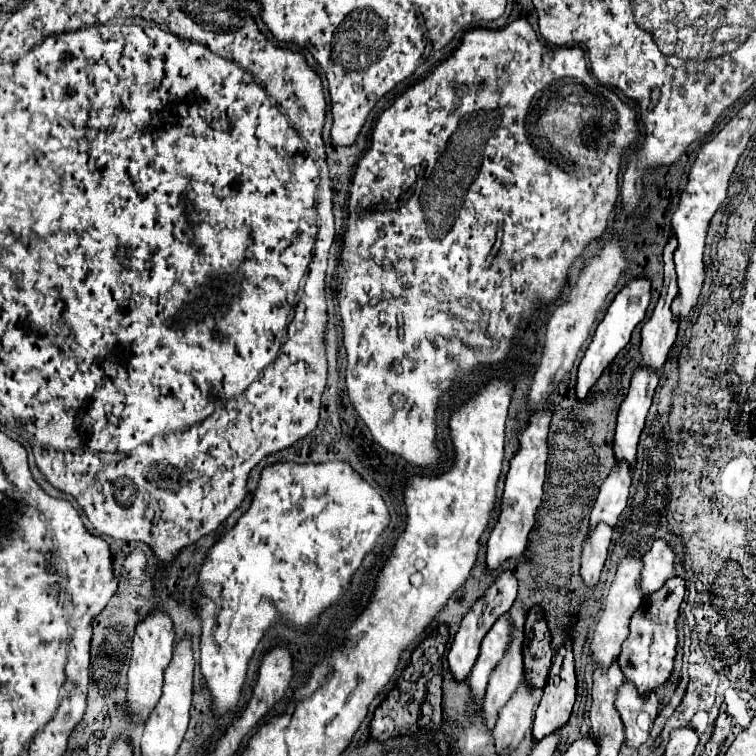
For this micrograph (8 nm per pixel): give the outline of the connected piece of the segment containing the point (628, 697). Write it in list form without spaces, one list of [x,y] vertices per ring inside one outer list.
[[[629,682],[619,688],[615,708],[623,720],[625,744],[629,748],[639,748],[643,742],[647,742],[653,720],[657,716],[657,706],[659,706],[659,700],[653,692],[641,698],[635,686]]]

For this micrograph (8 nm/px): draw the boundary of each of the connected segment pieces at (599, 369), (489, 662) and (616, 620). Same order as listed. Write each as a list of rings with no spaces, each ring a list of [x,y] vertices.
[[[639,276],[631,282],[625,284],[625,288],[613,298],[613,302],[609,304],[603,320],[599,322],[595,336],[581,360],[579,366],[579,380],[577,380],[577,396],[585,398],[591,390],[591,386],[599,380],[599,376],[603,374],[603,370],[609,366],[609,362],[619,354],[621,348],[625,348],[625,344],[631,338],[631,332],[635,330],[635,326],[645,318],[645,310],[649,306],[649,298],[651,298],[651,280],[647,276]]]
[[[505,614],[493,624],[491,632],[483,638],[481,654],[475,662],[475,668],[471,670],[471,676],[469,676],[471,692],[473,692],[473,698],[475,698],[475,708],[481,706],[481,702],[485,698],[487,678],[489,678],[491,670],[495,668],[495,664],[503,658],[503,654],[509,646],[509,640],[511,640],[511,622]]]
[[[635,556],[631,558],[623,558],[619,568],[617,568],[617,574],[615,574],[615,580],[611,584],[611,590],[607,594],[607,600],[605,600],[605,610],[595,626],[595,632],[593,632],[593,640],[591,640],[591,654],[593,654],[593,662],[597,666],[601,666],[601,670],[607,670],[619,656],[621,652],[621,644],[625,642],[627,638],[627,630],[629,630],[629,620],[633,616],[633,612],[641,606],[643,602],[643,594],[641,594],[641,588],[639,588],[639,578],[641,578],[641,568],[643,568],[643,562]]]

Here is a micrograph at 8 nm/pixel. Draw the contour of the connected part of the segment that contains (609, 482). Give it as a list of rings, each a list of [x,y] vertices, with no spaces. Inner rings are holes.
[[[617,460],[597,494],[595,506],[591,510],[591,526],[599,522],[605,522],[609,526],[617,524],[621,512],[627,506],[629,486],[631,486],[629,464],[625,460]]]

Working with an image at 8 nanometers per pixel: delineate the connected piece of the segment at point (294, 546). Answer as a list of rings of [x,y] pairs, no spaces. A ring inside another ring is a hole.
[[[339,460],[339,462],[325,462],[325,464],[273,464],[273,466],[267,466],[261,472],[259,488],[255,492],[251,508],[237,520],[237,524],[233,526],[231,532],[227,532],[219,542],[213,544],[213,548],[207,554],[207,560],[205,560],[201,572],[199,572],[199,590],[203,590],[205,594],[193,594],[193,598],[199,602],[199,618],[201,618],[201,626],[203,626],[203,632],[201,632],[201,672],[203,672],[207,686],[213,694],[213,706],[211,708],[213,708],[215,714],[223,714],[237,704],[243,682],[245,682],[247,664],[249,664],[253,650],[259,644],[263,632],[271,624],[275,624],[279,618],[285,618],[297,630],[307,632],[317,622],[319,614],[325,608],[329,608],[331,604],[335,604],[343,596],[343,592],[349,588],[353,572],[361,566],[365,554],[373,550],[379,534],[387,528],[387,524],[389,524],[389,512],[387,512],[383,498],[347,462]]]

